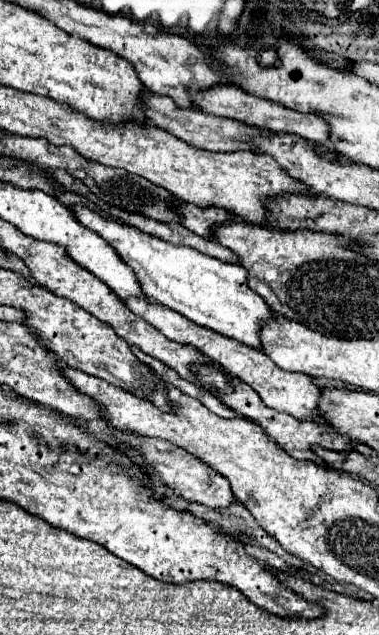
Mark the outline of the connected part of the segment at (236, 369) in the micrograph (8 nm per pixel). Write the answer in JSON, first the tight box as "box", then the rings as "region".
{"box":[126,297,322,421],"region":[[[132,297],[130,301],[126,301],[126,307],[132,309],[138,317],[142,317],[144,321],[148,321],[150,325],[154,325],[160,333],[164,333],[168,339],[178,341],[178,343],[186,343],[192,345],[196,349],[200,349],[206,357],[210,357],[212,361],[220,363],[224,367],[226,373],[230,373],[232,377],[238,377],[240,381],[248,383],[260,397],[262,401],[276,409],[276,411],[284,411],[290,413],[292,417],[298,417],[300,421],[320,421],[320,411],[318,411],[318,401],[320,401],[320,393],[322,387],[318,383],[314,383],[314,379],[306,373],[290,373],[280,369],[264,351],[260,349],[250,349],[240,341],[234,341],[230,337],[224,337],[212,329],[194,325],[190,319],[182,317],[180,313],[174,313],[158,303],[150,303],[144,299],[136,299]]]}

